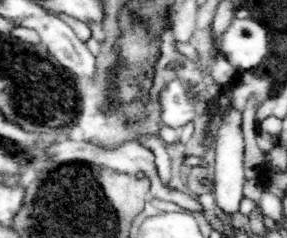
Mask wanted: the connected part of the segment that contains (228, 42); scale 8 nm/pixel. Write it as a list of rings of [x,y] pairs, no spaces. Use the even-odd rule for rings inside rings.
[[[234,18],[224,36],[220,36],[220,52],[236,70],[252,70],[268,54],[268,32],[252,18]]]

